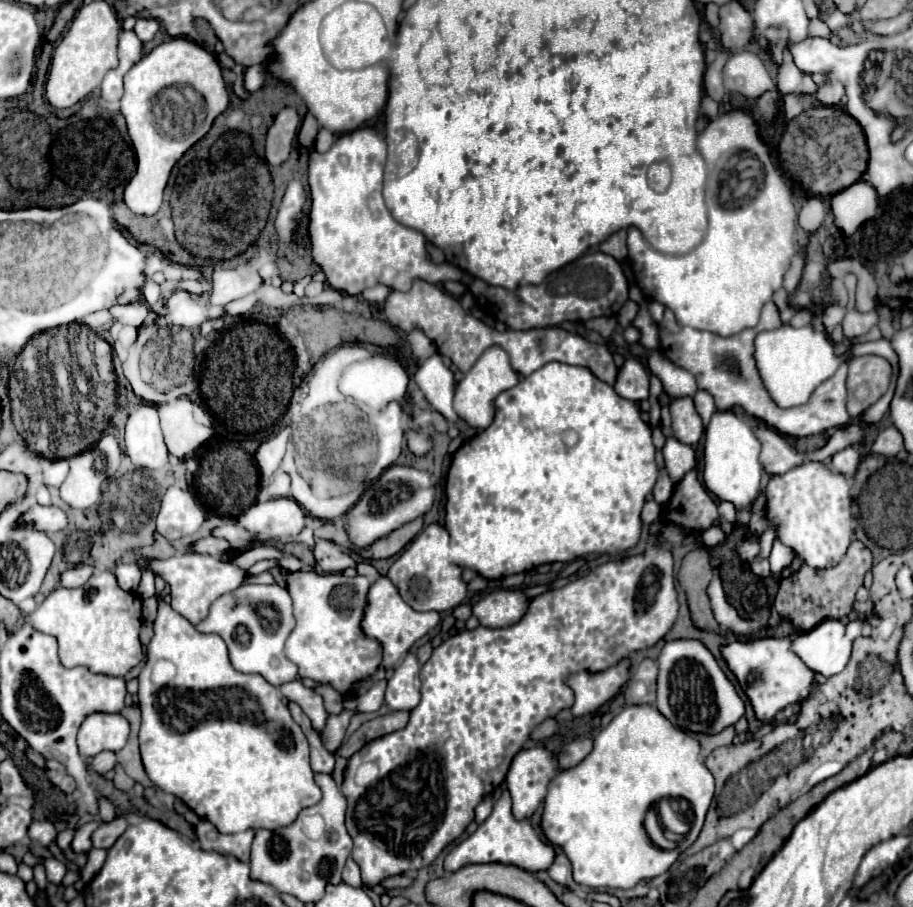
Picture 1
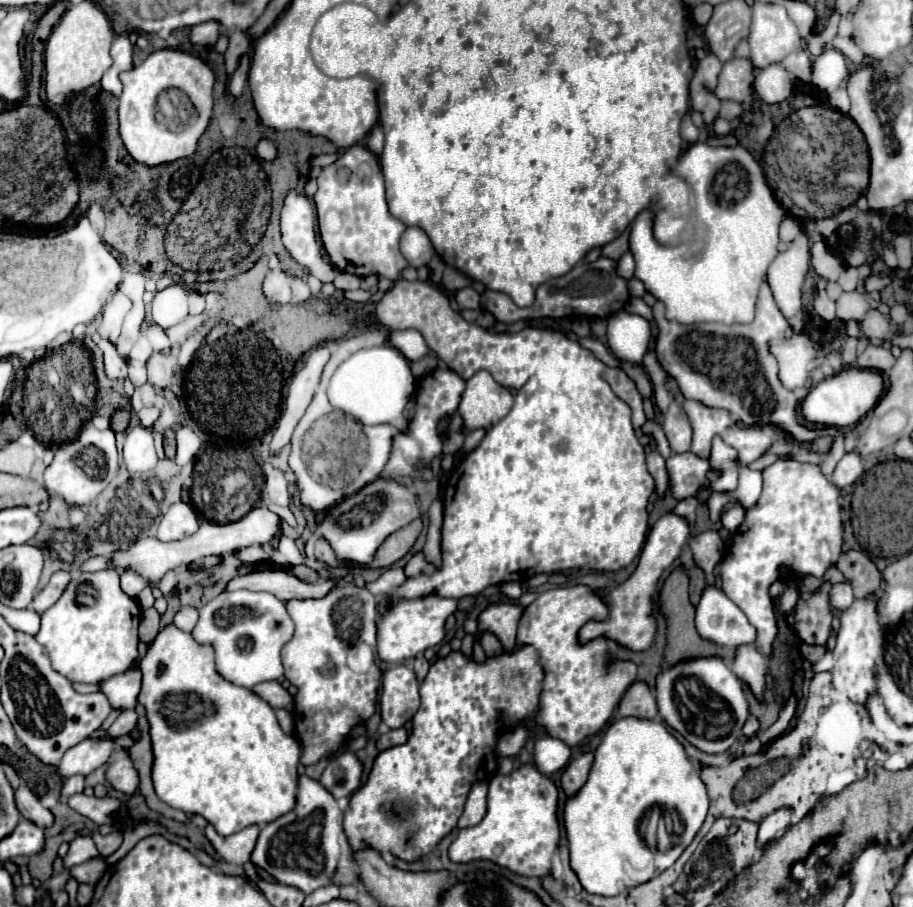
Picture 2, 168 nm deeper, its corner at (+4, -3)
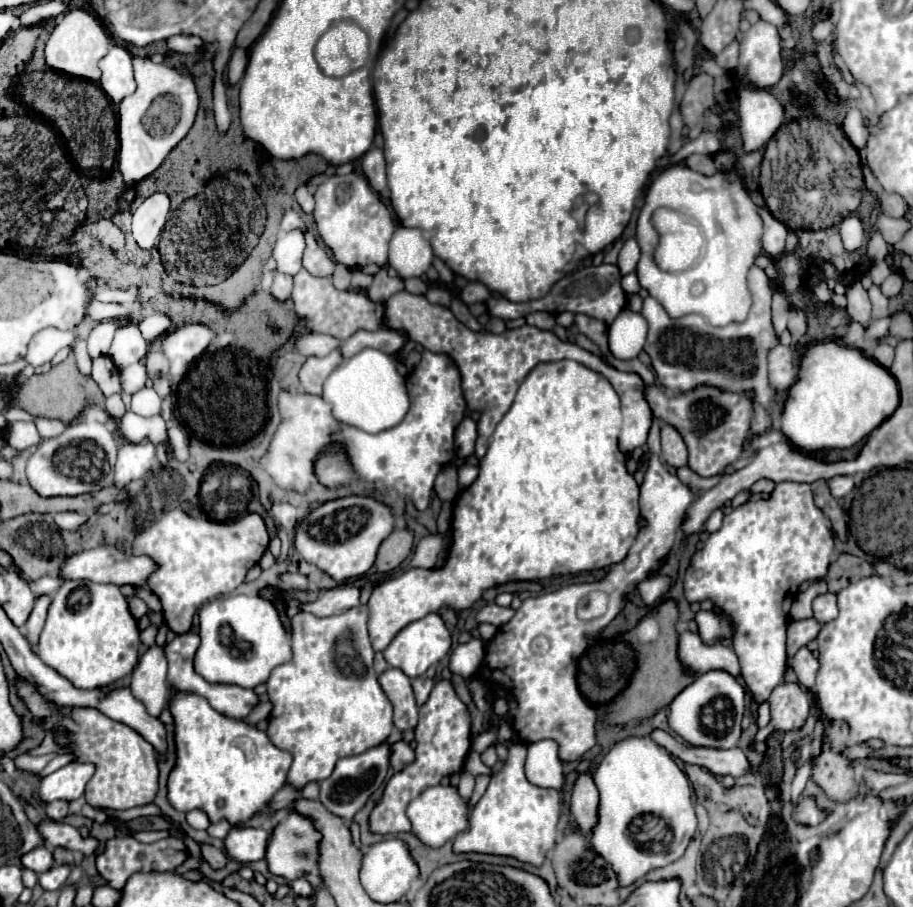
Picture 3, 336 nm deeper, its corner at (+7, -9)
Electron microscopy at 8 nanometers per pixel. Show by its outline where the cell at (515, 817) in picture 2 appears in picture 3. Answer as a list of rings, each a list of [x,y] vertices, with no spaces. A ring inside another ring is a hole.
[[[503,725],[499,729],[499,739],[509,747],[509,759],[499,773],[491,775],[491,783],[479,803],[469,815],[469,829],[453,839],[453,853],[489,853],[513,857],[521,863],[531,863],[541,867],[545,855],[555,845],[557,821],[561,811],[561,799],[555,789],[541,789],[527,781],[525,777],[525,755],[523,743],[513,739],[513,729]]]

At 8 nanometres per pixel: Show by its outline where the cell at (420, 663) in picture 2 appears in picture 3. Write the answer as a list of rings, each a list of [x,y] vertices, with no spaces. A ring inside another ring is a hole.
[[[415,677],[413,681],[411,681],[411,685],[413,685],[413,691],[415,691],[415,701],[417,701],[417,705],[423,705],[425,701],[427,701],[427,697],[429,697],[429,693],[431,693],[431,689],[433,689],[433,679],[429,679],[429,677]]]

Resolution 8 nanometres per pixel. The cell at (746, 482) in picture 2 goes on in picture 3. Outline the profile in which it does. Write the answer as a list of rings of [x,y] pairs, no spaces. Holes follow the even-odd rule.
[[[763,479],[763,481],[757,481],[757,483],[749,489],[749,493],[751,493],[753,497],[763,497],[763,495],[769,495],[769,493],[773,491],[773,487],[775,487],[773,481]]]

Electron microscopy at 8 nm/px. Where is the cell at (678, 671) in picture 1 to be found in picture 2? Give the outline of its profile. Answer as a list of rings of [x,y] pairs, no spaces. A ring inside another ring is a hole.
[[[698,657],[662,669],[656,679],[656,701],[658,715],[704,753],[728,751],[742,737],[742,725],[748,717],[748,701],[740,679],[720,657]]]

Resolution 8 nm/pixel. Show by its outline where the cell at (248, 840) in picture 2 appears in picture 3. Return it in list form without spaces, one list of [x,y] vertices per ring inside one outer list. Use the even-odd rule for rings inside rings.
[[[231,827],[223,839],[229,857],[241,863],[255,863],[265,857],[269,833],[261,827]]]

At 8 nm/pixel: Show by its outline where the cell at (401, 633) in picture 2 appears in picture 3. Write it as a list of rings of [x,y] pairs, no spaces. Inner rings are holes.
[[[429,613],[427,617],[423,617],[419,621],[413,621],[411,625],[405,625],[395,635],[391,645],[383,651],[383,655],[385,655],[385,661],[391,667],[401,669],[407,677],[413,679],[413,677],[423,675],[433,663],[441,661],[449,653],[449,647],[451,647],[451,635],[449,635],[443,619],[441,619],[441,615],[439,613]]]

